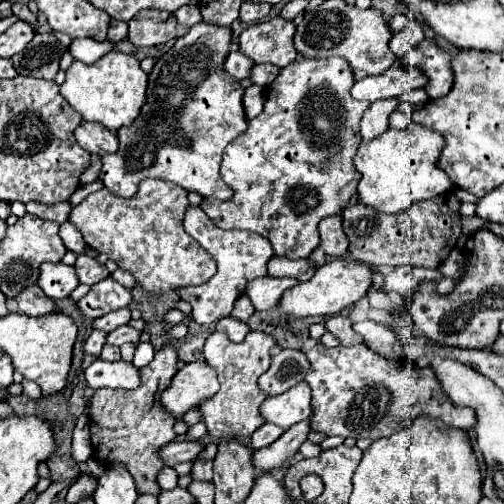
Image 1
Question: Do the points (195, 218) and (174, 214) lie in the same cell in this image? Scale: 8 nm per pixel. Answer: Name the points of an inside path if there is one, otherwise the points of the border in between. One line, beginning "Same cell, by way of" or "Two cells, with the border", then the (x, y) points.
Two cells, with the border (217, 269), (216, 261), (211, 257), (211, 254), (205, 248), (202, 248), (202, 245), (197, 240), (194, 240), (184, 228), (184, 216), (189, 205)

